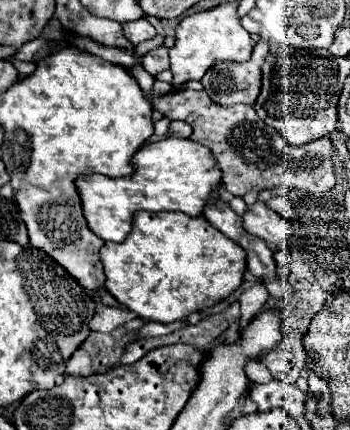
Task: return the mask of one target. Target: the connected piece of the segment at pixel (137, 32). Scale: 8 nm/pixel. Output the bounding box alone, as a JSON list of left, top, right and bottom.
[123,17,157,45]

